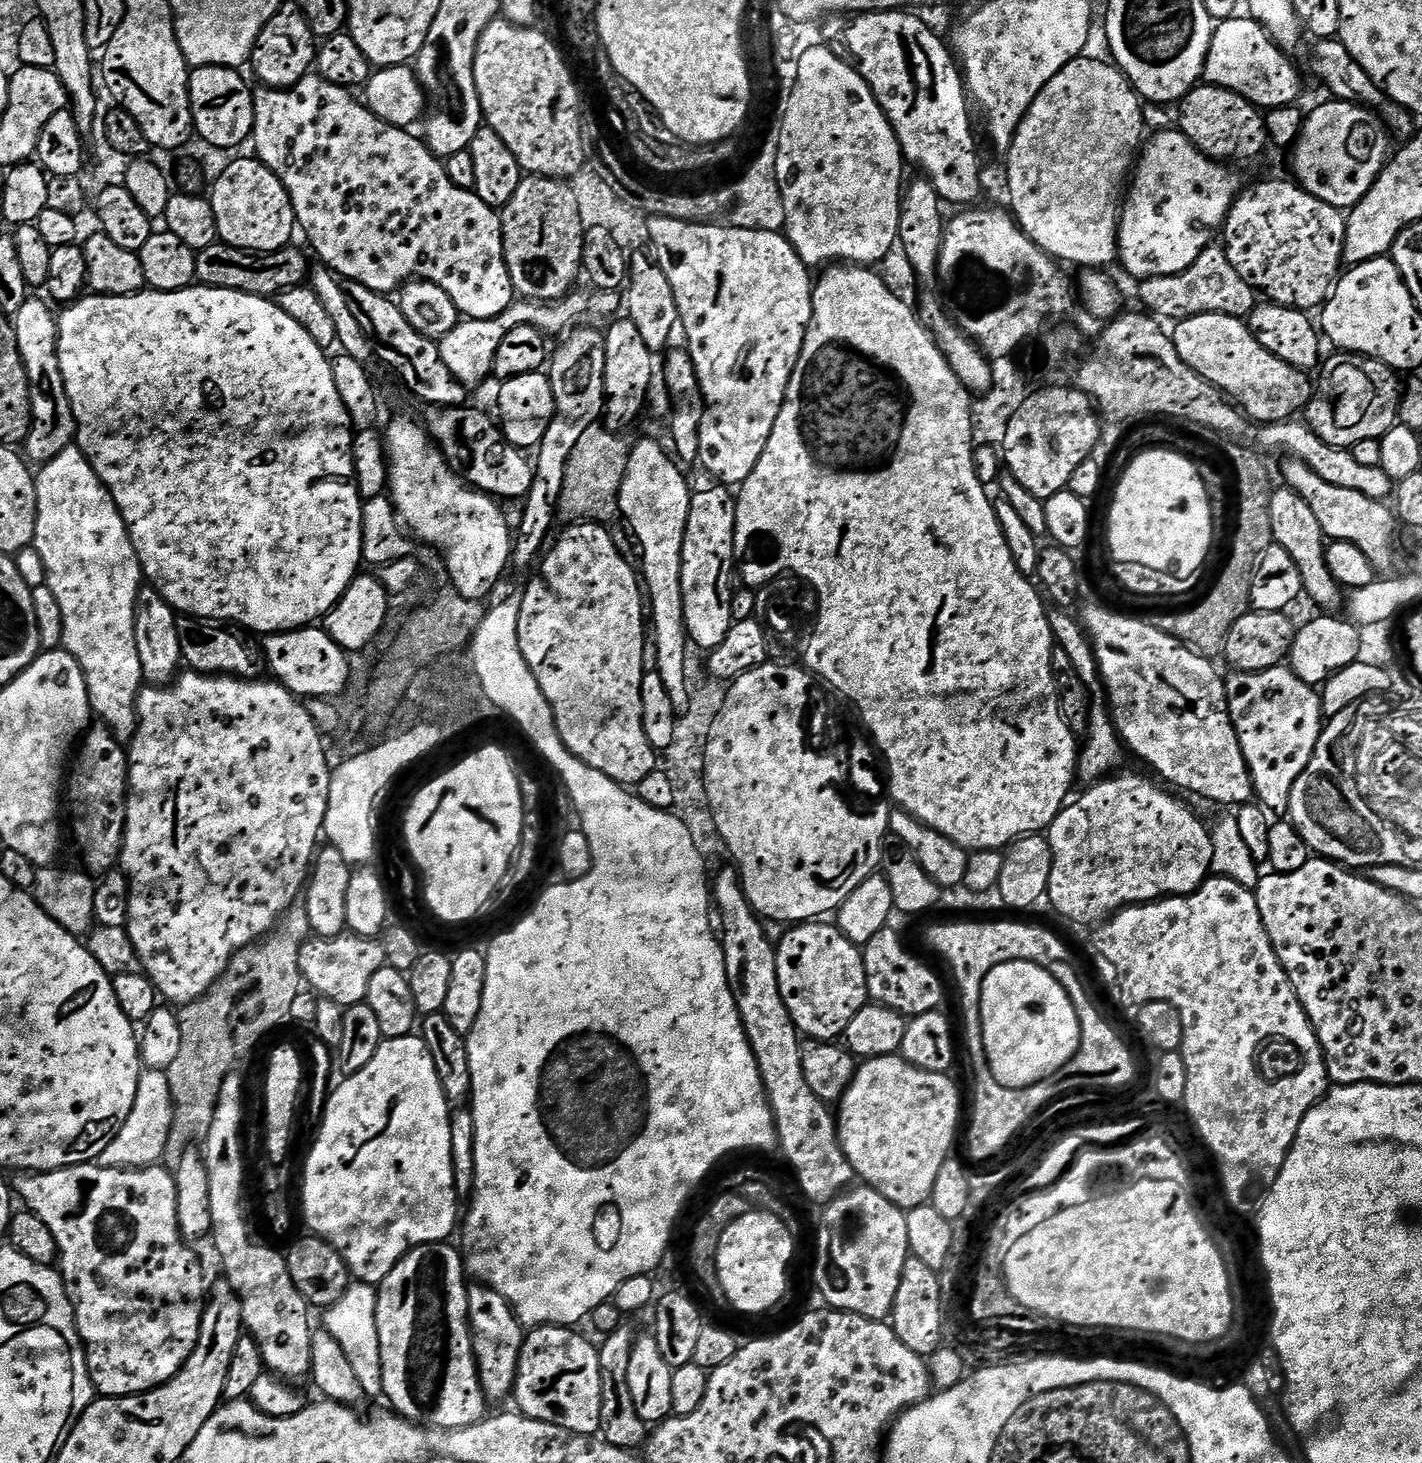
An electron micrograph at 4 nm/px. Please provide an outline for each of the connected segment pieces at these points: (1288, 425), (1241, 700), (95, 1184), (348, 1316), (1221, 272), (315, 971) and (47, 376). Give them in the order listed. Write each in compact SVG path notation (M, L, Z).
M1303 419L1280 420L1277 424L1261 423L1257 428L1256 440L1265 453L1276 452L1281 448L1288 452L1284 454L1289 457L1306 462L1320 478L1326 478L1326 482L1334 482L1334 486L1346 486L1346 490L1358 490L1358 494L1366 494L1366 498L1371 500L1387 501L1393 495L1394 481L1390 474L1386 474L1386 470L1382 470L1380 466L1361 466L1352 457L1351 451L1322 442L1322 438L1318 438L1318 434L1314 434Z
M1281 666L1262 670L1261 672L1233 671L1227 677L1227 699L1230 718L1237 732L1238 742L1245 755L1249 774L1253 780L1255 799L1269 813L1287 813L1290 806L1290 790L1294 790L1294 782L1298 782L1302 770L1310 766L1310 758L1314 758L1314 750L1320 741L1320 731L1324 728L1326 717L1322 710L1320 692L1313 685L1307 684L1292 672L1291 667Z
M98 1162L91 1164L75 1164L73 1168L59 1168L53 1172L22 1172L15 1177L14 1192L25 1200L27 1211L36 1212L46 1226L50 1226L50 1234L58 1242L58 1271L64 1278L66 1294L74 1306L76 1329L80 1341L84 1343L84 1353L88 1363L88 1373L92 1379L92 1387L101 1397L133 1396L139 1392L149 1392L159 1384L174 1378L182 1370L186 1358L196 1348L198 1334L202 1326L202 1314L206 1303L206 1280L204 1284L204 1268L196 1257L191 1243L185 1242L180 1235L178 1224L178 1190L176 1177L167 1167L151 1168L104 1168Z
M349 1283L342 1298L338 1298L338 1302L331 1304L323 1313L322 1324L323 1331L330 1333L338 1341L338 1346L342 1346L342 1351L346 1353L350 1367L354 1369L358 1382L362 1382L362 1390L368 1398L384 1396L382 1374L386 1370L386 1352L378 1342L376 1294L377 1289L371 1284Z
M1209 246L1198 254L1191 266L1173 276L1152 276L1148 280L1139 281L1140 300L1145 304L1153 317L1161 321L1179 322L1198 314L1226 314L1247 318L1256 309L1258 292L1230 266L1230 258L1224 253L1223 247Z
M313 935L302 946L302 954L298 954L298 966L303 983L316 996L333 1000L341 1008L346 1009L355 1004L365 1003L366 990L370 990L374 974L378 974L378 970L386 966L386 950L379 939L371 936Z
M29 298L22 302L22 310L11 317L12 329L18 338L18 354L22 354L22 362L26 366L32 407L30 434L24 440L22 448L27 459L36 466L49 464L54 458L58 458L62 450L73 447L76 439L76 419L72 413L70 398L66 398L66 386L62 382L62 370L58 366L58 316L55 311L52 313L53 305L47 299L44 300Z

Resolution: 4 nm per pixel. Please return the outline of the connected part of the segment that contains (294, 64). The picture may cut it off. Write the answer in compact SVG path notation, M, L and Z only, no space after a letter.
M286 2L262 26L262 34L258 34L258 42L254 42L254 50L250 68L256 71L259 83L265 88L293 88L302 77L313 71L318 51L318 37L310 30L310 22L306 22L306 14L295 2Z

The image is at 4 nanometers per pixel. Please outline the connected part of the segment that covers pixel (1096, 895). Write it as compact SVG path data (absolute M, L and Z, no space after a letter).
M1120 775L1085 787L1088 789L1065 804L1046 830L1052 851L1046 900L1076 924L1095 926L1131 904L1148 904L1165 896L1188 896L1204 885L1212 870L1214 846L1209 825L1204 825L1178 797L1163 792L1146 777Z

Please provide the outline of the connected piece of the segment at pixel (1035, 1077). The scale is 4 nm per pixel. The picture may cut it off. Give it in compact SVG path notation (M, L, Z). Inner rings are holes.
M1015 960L1002 966L994 966L982 982L980 995L980 1025L984 1028L982 1045L990 1070L998 1082L1007 1088L1029 1088L1043 1080L1050 1080L1057 1072L1063 1072L1066 1062L1074 1058L1080 1045L1080 1019L1059 982L1045 965Z

